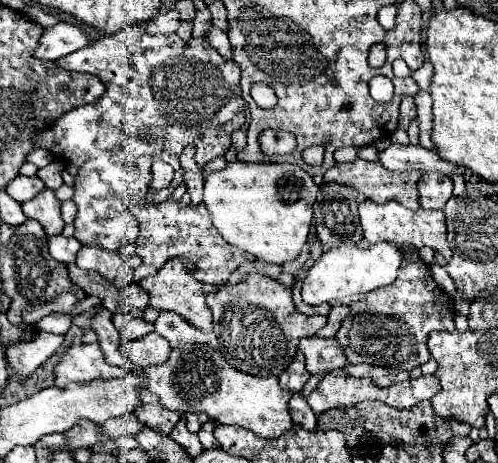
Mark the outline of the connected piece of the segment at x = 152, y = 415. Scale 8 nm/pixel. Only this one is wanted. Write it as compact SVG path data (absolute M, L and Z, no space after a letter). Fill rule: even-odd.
M140 389L140 405L136 407L136 417L146 423L148 427L156 427L162 429L162 433L170 433L172 427L178 423L180 415L166 411L160 401L156 401L156 397L152 397L152 393L148 393L148 389Z

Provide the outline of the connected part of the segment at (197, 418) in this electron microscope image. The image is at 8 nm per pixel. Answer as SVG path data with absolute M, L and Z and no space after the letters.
M184 413L184 417L186 417L186 421L188 421L188 429L190 429L190 431L194 431L194 433L198 433L198 431L200 431L200 427L208 421L208 417L206 417L206 415Z

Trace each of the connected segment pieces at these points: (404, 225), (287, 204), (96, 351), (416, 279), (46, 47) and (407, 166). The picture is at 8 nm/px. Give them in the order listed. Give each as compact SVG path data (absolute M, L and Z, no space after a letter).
M362 201L358 207L360 213L360 225L364 231L364 239L368 243L380 243L380 241L390 241L398 247L404 245L414 245L414 247L432 247L436 253L440 253L444 259L452 257L452 251L446 241L446 215L444 211L410 211L406 207L400 207L396 201L388 201L384 205L378 205L374 201Z
M234 159L222 171L214 171L212 175L208 175L202 203L210 211L214 227L230 245L254 255L260 261L282 265L286 261L296 259L308 239L308 231L312 225L312 203L316 201L316 191L318 191L318 185L300 165L246 163L246 161Z
M98 343L74 345L66 349L60 363L56 365L56 387L66 387L68 383L88 383L92 379L120 379L128 371L106 363Z
M418 255L404 257L400 273L392 285L368 293L364 299L354 301L350 309L350 315L342 321L336 333L336 341L342 345L348 363L412 371L430 361L430 351L426 347L430 331L454 329L452 299L434 283L430 265L426 265Z
M58 23L54 27L48 27L40 39L40 47L34 53L38 59L56 61L68 53L74 53L76 49L82 49L84 45L90 45L94 39L90 33L86 33L76 23Z
M390 145L386 151L380 153L380 163L390 169L390 171L432 171L436 169L438 173L452 175L460 173L466 175L468 169L458 167L454 163L446 163L444 159L438 157L434 149L424 149L420 145Z

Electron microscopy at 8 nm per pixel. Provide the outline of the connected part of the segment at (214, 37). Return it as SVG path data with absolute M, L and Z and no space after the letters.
M210 27L208 29L208 41L212 43L212 47L222 55L222 57L228 57L228 59L232 59L232 53L230 53L230 41L228 41L228 35L222 31L222 29L218 29L218 27Z

